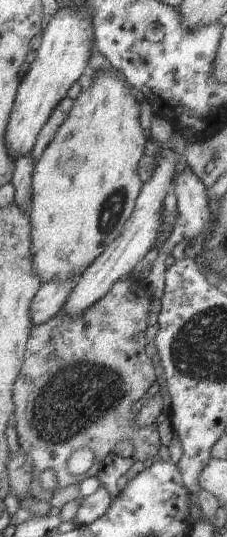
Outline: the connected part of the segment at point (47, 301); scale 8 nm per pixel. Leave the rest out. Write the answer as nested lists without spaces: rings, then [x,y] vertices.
[[[79,276],[71,280],[42,283],[30,303],[30,320],[33,326],[46,324],[59,315]]]

